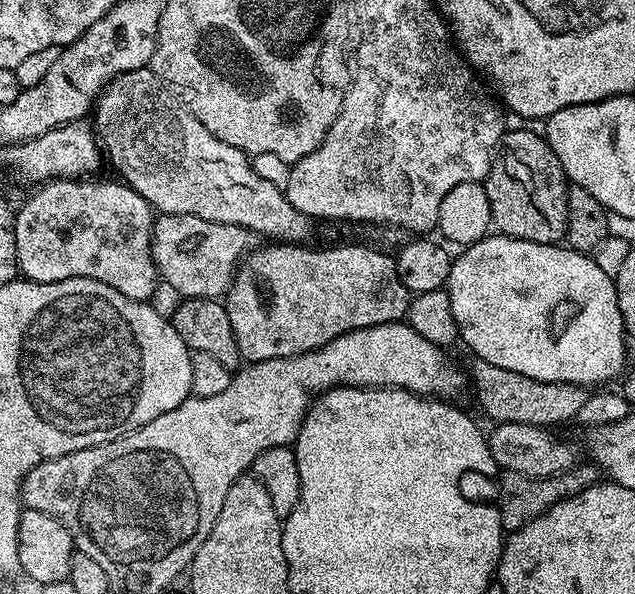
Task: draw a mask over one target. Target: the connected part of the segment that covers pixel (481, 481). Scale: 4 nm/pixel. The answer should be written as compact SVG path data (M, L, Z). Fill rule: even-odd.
M577 464L565 473L556 473L552 477L527 477L517 473L501 472L499 474L500 486L497 489L492 486L493 478L489 474L470 471L466 475L462 475L460 490L466 499L483 502L492 499L496 493L494 504L500 510L500 517L504 520L504 528L508 531L515 531L521 529L526 522L542 515L550 507L554 507L554 503L567 497L577 497L582 491L597 484L602 477L601 470L595 464L587 464Z

